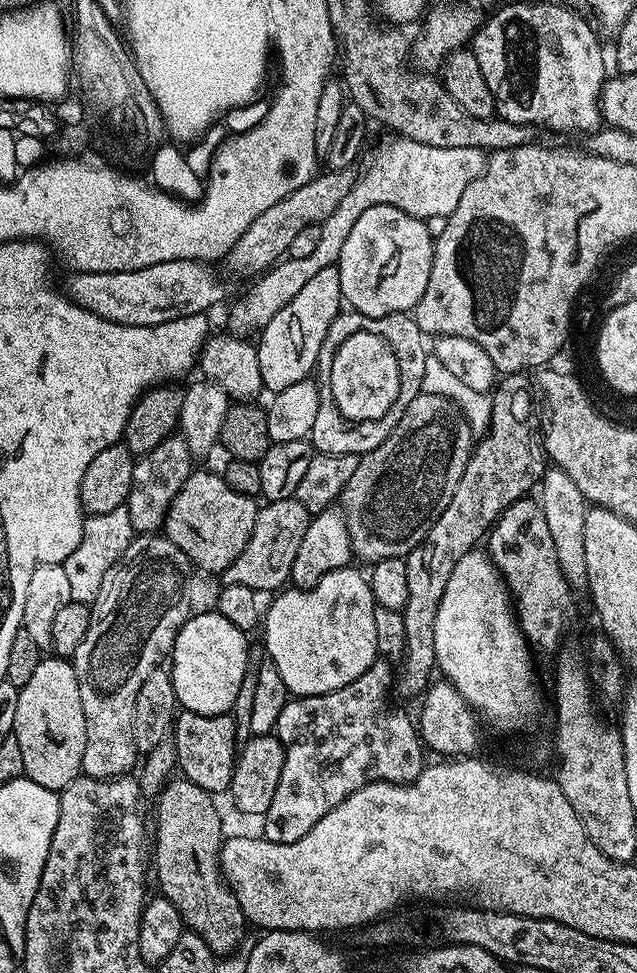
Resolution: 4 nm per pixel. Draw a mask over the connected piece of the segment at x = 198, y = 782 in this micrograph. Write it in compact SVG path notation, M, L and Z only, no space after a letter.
M181 711L174 721L174 743L176 763L183 779L213 794L227 793L231 789L238 755L236 722L231 715L203 716Z

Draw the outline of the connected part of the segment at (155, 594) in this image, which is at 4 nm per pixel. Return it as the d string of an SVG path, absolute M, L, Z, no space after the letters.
M140 534L128 551L106 574L99 599L91 609L92 621L82 646L70 657L78 674L78 694L82 694L82 714L86 714L86 754L82 754L83 775L99 780L127 776L137 767L138 753L134 742L134 702L146 678L169 655L190 615L187 593L189 577L194 572L192 561L163 534Z

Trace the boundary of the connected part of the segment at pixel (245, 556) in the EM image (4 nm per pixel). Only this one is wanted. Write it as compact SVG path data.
M295 498L268 502L259 507L250 541L235 562L220 574L221 583L248 586L258 594L272 594L283 589L292 579L294 558L298 558L298 546L306 534L309 519L310 514L306 506L302 506L302 502Z

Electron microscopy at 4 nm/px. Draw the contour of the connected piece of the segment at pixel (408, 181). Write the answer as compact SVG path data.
M388 138L384 145L372 156L365 172L357 175L354 186L346 198L338 205L338 210L330 214L324 223L319 225L318 242L307 249L305 256L289 255L280 263L268 269L255 281L256 284L228 312L228 324L235 335L244 338L257 330L263 330L270 318L282 310L302 291L302 286L318 274L318 270L326 270L339 265L342 246L346 237L354 227L354 222L362 218L370 206L394 206L414 218L426 221L438 215L449 216L462 199L466 186L484 172L486 153L483 148L443 148L442 146L426 146L422 142L403 138Z

